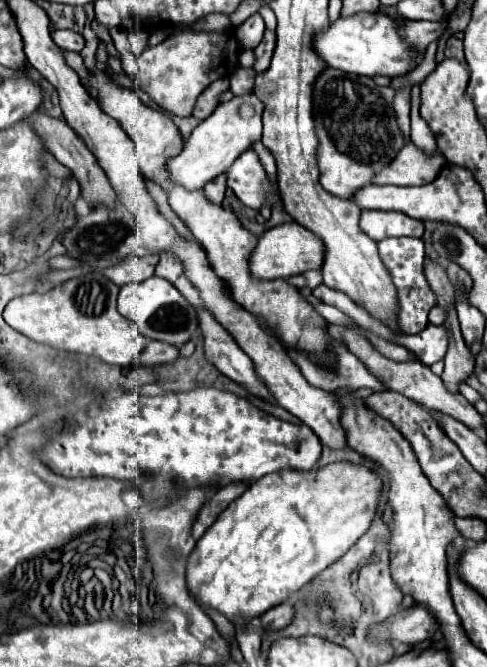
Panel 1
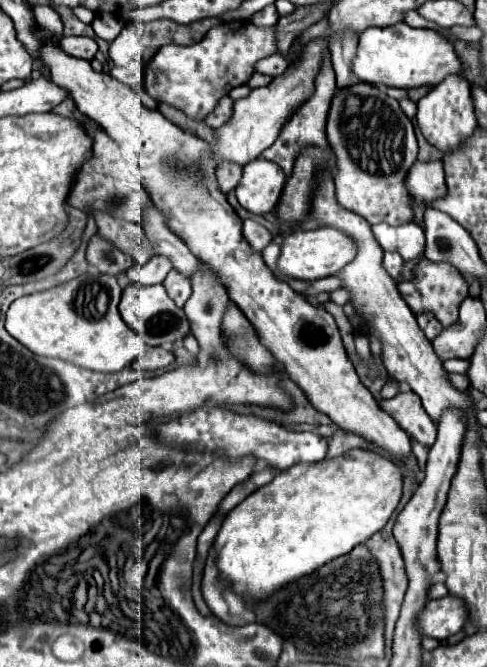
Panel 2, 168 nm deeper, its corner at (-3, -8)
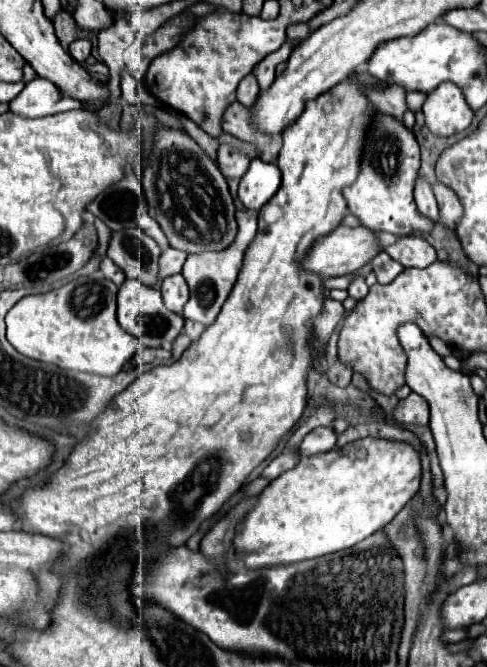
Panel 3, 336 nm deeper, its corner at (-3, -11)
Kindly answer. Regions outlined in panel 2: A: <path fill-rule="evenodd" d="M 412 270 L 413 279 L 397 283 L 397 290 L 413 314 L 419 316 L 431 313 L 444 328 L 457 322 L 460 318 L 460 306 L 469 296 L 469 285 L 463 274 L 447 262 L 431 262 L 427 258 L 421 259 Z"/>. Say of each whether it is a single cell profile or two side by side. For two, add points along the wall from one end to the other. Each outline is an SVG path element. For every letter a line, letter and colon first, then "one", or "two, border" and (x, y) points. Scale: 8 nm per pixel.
A: one

